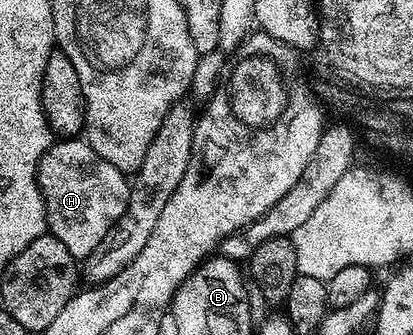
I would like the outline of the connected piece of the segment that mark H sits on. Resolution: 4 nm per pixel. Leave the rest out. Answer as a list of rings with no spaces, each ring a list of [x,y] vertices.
[[[61,137],[49,144],[37,163],[37,184],[45,201],[48,234],[63,241],[63,245],[67,245],[67,253],[71,253],[78,261],[88,259],[99,245],[99,241],[103,241],[103,237],[107,237],[107,233],[119,221],[119,217],[123,217],[129,204],[131,183],[126,172],[115,169],[115,165],[103,161],[103,157],[99,157],[99,153],[95,153],[89,142],[81,137]]]

